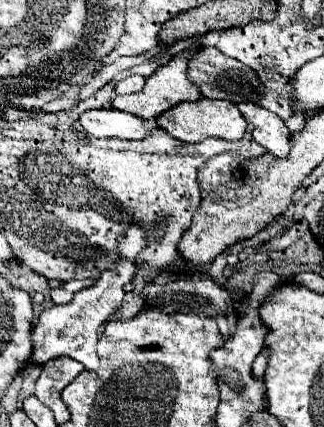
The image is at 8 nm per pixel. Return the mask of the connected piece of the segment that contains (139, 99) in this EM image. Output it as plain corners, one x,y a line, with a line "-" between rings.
197,45
191,47
191,49
185,51
185,53
175,55
167,65
159,67
159,69
147,79
143,91
131,93
131,95
121,95
121,97
115,95
113,101
111,101
111,105
113,105
115,109
119,109
119,111
133,113
133,115
137,115
137,117
141,117
141,119
155,119
157,115
165,113
167,109
175,107
175,105
181,103
181,101
197,101
197,99
201,97
201,95
199,95
199,89
187,79
187,61
189,61
189,57
191,57
195,51
199,51

